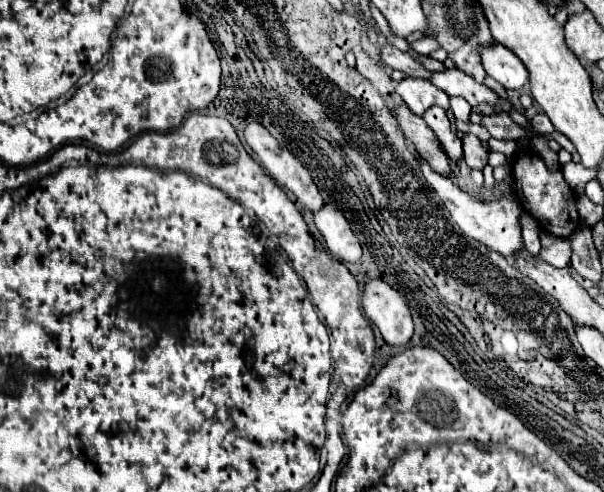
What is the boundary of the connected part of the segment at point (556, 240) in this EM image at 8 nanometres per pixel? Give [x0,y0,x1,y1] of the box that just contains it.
[540,231,570,267]

